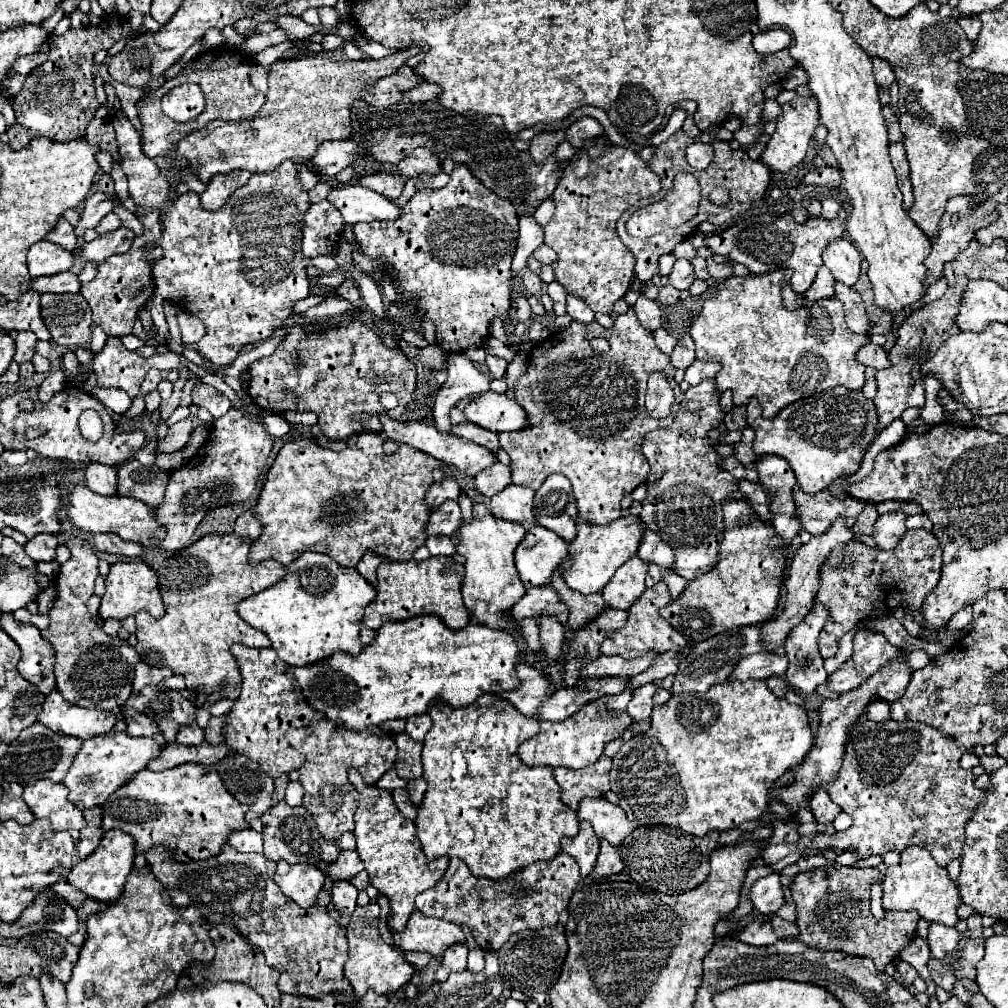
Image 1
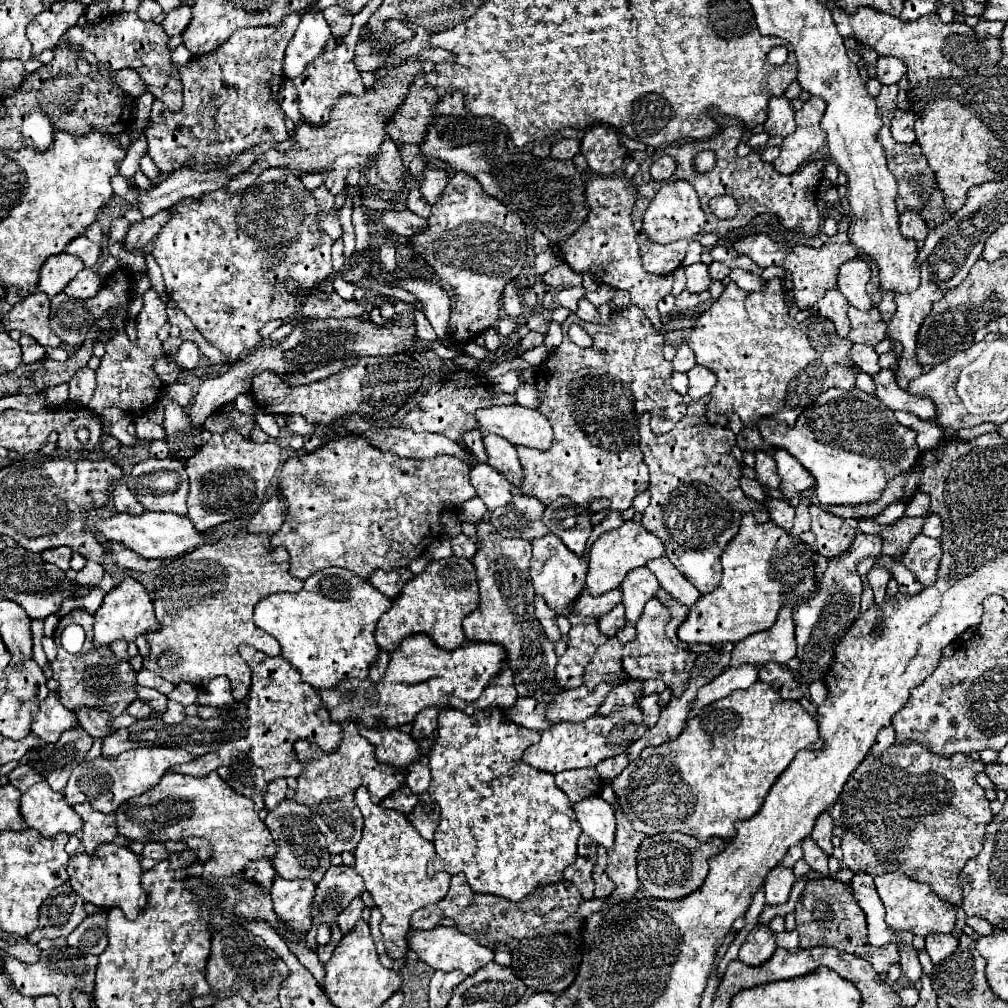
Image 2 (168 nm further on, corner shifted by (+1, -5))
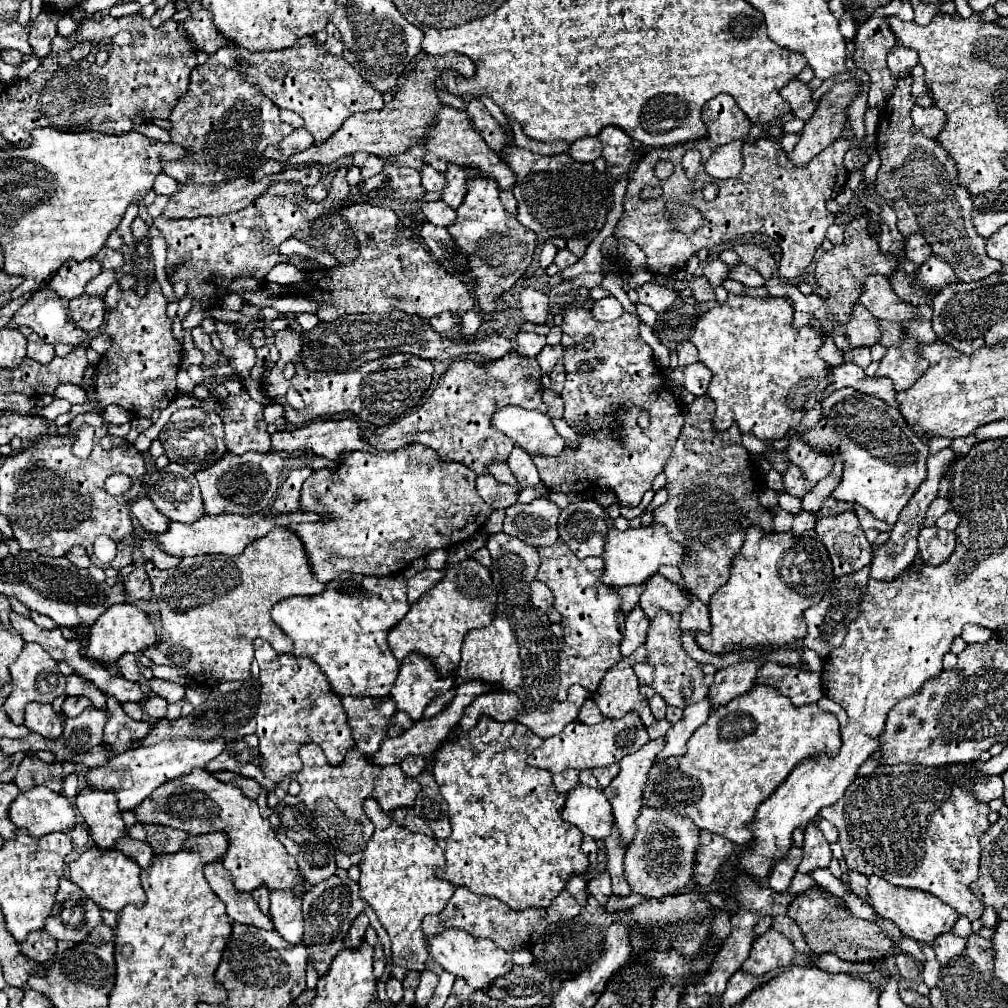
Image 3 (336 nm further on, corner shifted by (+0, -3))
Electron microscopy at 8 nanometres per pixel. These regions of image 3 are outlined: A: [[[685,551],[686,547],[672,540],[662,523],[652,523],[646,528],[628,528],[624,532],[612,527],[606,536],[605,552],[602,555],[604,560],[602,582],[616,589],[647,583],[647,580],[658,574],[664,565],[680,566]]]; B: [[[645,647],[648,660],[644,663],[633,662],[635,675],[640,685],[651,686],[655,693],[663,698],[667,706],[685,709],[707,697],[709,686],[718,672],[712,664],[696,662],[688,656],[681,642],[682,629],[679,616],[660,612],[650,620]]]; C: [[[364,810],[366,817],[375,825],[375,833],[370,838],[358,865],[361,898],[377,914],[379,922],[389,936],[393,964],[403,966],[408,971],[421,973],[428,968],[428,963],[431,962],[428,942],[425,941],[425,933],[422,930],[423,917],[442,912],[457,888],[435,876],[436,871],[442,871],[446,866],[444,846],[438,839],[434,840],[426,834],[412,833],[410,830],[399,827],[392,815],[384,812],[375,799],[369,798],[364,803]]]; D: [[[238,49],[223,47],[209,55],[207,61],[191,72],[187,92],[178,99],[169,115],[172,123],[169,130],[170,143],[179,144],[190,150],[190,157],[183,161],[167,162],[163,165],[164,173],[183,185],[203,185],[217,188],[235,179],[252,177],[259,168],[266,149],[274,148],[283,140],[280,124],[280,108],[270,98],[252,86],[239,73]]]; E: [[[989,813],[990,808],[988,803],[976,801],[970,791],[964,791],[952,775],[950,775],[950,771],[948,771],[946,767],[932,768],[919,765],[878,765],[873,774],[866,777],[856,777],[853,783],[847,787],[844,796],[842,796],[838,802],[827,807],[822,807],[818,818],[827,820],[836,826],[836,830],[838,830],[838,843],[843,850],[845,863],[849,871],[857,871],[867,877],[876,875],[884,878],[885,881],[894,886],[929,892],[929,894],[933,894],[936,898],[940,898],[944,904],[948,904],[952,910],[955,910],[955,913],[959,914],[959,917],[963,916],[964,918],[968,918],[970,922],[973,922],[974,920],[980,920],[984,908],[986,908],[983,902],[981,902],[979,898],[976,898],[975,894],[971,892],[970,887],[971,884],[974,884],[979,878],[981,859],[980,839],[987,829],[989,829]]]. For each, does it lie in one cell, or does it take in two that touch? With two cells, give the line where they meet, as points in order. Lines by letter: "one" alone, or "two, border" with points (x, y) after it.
A: one
B: one
C: one
D: one
E: one

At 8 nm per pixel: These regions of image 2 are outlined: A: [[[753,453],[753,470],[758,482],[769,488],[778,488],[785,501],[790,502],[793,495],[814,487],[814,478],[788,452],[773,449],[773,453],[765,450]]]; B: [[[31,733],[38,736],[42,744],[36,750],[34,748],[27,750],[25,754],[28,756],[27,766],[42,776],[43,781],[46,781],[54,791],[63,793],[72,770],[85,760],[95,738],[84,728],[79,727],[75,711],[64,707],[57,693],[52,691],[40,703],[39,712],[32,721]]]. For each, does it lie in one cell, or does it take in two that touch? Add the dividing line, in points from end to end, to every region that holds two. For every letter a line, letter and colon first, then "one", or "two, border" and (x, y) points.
A: two, border (773, 453), (772, 457), (779, 480), (778, 487)
B: two, border (78, 727), (67, 729), (56, 741), (42, 744)

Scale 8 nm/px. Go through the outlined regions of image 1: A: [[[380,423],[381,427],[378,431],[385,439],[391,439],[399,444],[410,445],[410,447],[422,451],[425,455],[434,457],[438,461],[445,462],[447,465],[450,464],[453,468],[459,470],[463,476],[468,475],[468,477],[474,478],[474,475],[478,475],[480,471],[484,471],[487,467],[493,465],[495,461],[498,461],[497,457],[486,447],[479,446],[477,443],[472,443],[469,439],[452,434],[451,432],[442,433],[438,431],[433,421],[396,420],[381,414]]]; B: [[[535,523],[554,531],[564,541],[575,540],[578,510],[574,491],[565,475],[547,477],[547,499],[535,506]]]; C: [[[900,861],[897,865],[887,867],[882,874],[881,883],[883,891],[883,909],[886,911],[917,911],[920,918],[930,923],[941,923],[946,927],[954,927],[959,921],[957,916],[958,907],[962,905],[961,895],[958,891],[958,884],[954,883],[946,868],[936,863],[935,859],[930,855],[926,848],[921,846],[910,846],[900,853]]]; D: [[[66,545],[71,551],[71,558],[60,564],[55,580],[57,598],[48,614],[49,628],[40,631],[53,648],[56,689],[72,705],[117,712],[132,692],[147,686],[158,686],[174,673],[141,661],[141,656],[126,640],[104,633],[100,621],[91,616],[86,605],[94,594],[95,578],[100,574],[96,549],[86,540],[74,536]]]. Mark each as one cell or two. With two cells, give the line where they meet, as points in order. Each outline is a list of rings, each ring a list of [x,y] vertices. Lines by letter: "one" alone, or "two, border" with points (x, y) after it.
A: one
B: one
C: one
D: two, border (141, 661), (133, 668), (133, 691)

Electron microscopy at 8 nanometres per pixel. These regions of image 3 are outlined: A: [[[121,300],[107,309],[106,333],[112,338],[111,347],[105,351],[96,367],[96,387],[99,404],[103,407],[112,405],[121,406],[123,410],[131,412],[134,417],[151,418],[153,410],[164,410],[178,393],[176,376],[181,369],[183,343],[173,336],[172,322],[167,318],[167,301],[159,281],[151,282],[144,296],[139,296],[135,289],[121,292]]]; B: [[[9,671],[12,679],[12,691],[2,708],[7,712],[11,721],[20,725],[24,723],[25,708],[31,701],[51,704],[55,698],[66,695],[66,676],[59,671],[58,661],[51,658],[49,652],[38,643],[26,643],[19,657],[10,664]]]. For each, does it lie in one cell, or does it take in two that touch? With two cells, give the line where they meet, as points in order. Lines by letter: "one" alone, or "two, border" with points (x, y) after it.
A: one
B: one

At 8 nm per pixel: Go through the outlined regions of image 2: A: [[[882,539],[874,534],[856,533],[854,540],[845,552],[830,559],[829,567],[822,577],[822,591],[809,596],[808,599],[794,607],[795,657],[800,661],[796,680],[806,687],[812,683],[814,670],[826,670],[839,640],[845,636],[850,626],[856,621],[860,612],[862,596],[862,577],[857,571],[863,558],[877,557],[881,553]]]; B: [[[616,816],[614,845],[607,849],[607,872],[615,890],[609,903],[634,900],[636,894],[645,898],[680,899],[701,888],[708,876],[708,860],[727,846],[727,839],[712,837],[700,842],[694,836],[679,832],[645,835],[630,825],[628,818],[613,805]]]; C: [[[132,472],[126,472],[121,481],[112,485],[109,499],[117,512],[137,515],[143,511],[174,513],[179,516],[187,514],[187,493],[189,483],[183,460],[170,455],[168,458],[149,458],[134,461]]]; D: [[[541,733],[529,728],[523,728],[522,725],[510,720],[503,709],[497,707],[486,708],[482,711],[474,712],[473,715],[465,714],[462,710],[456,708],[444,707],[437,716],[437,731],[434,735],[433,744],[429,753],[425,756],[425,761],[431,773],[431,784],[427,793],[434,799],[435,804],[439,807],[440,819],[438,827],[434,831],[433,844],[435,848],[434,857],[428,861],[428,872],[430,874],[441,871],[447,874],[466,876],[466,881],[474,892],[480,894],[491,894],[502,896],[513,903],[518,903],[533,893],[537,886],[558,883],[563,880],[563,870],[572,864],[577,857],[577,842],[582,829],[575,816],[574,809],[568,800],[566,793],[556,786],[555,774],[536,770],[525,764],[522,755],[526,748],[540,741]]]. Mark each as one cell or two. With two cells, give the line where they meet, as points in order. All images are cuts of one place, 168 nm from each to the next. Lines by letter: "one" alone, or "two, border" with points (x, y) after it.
A: one
B: two, border (645, 835), (637, 845), (635, 855), (638, 877), (637, 893)
C: two, border (121, 480), (133, 495), (144, 510)
D: one

